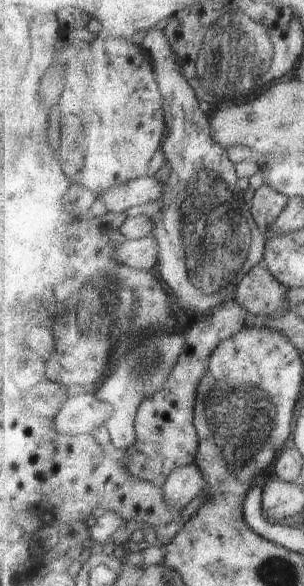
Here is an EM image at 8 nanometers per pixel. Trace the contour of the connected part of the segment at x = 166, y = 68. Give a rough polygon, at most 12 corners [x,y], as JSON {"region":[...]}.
{"region":[[165,30],[170,198],[154,220],[176,304],[213,315],[266,262],[235,162]]}

